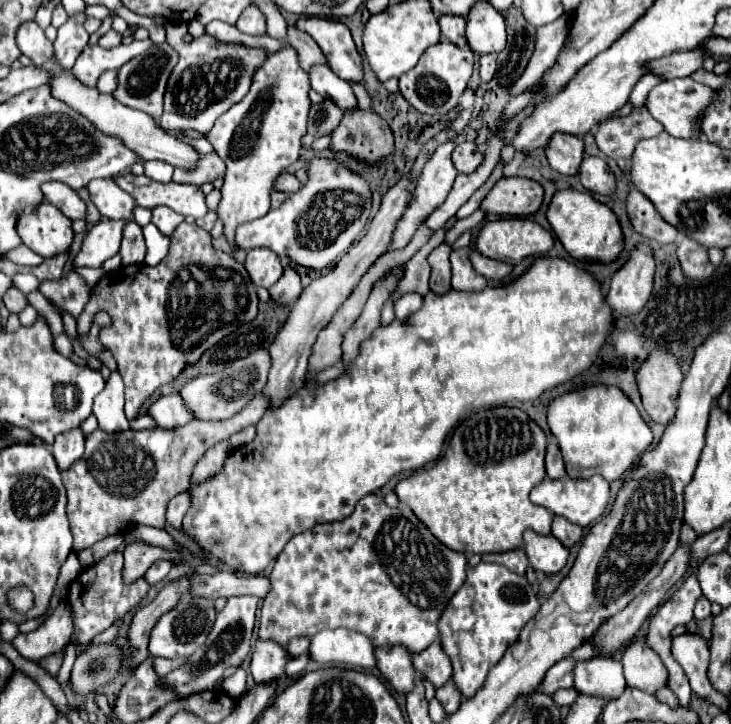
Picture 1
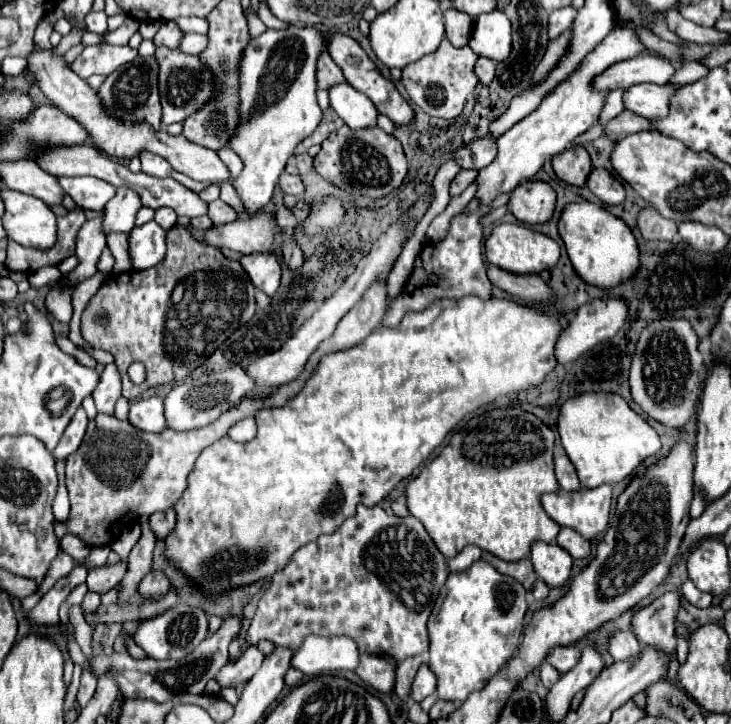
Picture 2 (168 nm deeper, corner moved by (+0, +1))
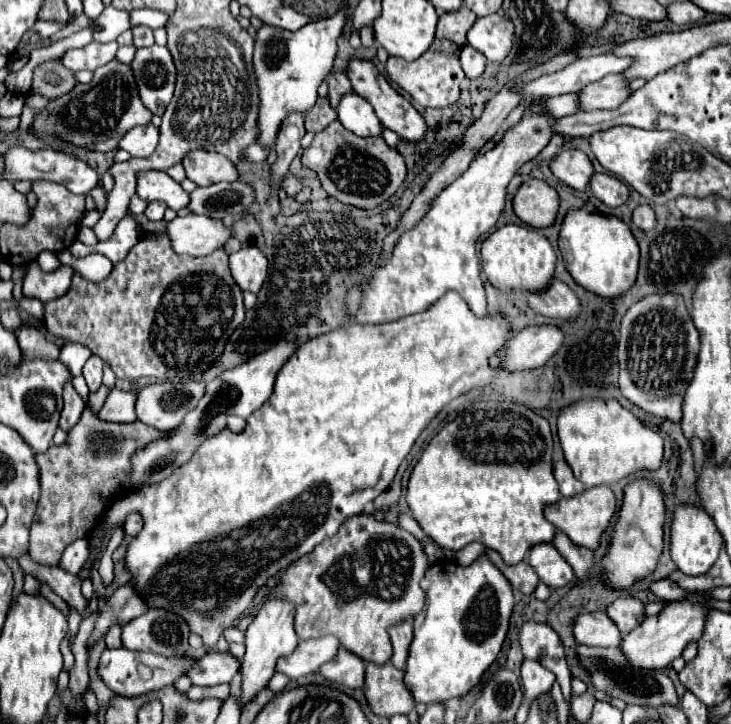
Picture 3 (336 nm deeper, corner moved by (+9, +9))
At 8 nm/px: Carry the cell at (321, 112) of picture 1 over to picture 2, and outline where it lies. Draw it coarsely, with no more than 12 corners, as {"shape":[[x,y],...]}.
{"shape":[[332,111],[324,117],[316,131],[302,141],[308,149],[320,145],[332,131],[340,129],[344,121]]}

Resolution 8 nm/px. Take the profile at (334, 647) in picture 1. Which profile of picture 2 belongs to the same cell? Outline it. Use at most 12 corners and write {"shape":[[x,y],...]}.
{"shape":[[306,637],[292,667],[306,675],[354,671],[350,637]]}

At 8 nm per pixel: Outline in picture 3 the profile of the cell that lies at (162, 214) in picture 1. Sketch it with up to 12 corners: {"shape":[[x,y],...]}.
{"shape":[[151,201],[145,217],[161,221],[167,205],[163,201]]}

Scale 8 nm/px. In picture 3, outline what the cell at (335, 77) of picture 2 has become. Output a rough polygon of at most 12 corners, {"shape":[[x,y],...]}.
{"shape":[[331,73],[329,101],[337,109],[339,99],[353,91],[345,73]]}

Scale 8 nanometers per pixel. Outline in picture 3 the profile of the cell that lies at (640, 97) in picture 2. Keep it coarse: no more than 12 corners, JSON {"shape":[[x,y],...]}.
{"shape":[[615,73],[579,91],[583,111],[617,109],[629,81]]}

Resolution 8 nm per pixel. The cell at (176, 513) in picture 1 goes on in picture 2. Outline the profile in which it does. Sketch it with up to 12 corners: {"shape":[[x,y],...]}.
{"shape":[[176,511],[154,513],[150,527],[158,539],[166,539],[176,527]]}

